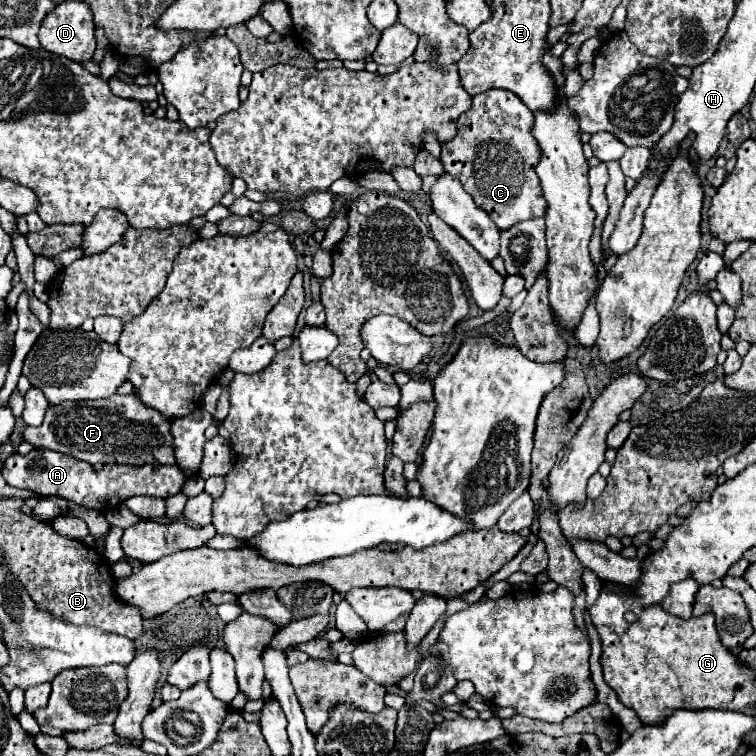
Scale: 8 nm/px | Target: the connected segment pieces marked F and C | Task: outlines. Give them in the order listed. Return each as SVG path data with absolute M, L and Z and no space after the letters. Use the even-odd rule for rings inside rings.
M116 394L104 400L64 402L50 406L42 426L24 430L24 440L34 448L56 450L90 464L116 462L126 466L178 466L170 428L172 420L162 412L148 408L138 394Z
M488 90L472 98L470 110L458 118L456 138L442 144L440 160L444 170L490 214L498 230L510 228L516 220L544 216L546 204L534 172L540 148L536 148L536 140L528 134L530 126L532 112L514 92Z

